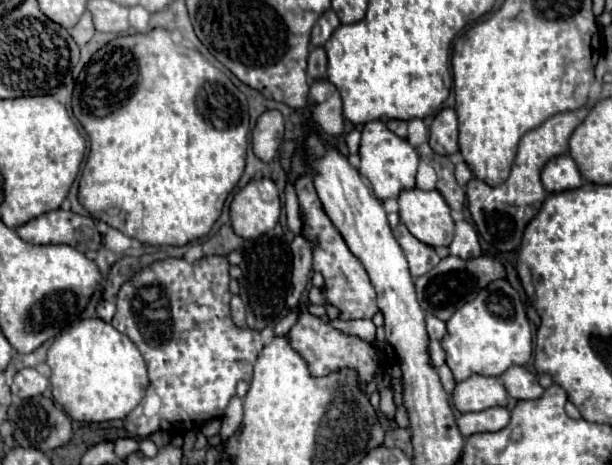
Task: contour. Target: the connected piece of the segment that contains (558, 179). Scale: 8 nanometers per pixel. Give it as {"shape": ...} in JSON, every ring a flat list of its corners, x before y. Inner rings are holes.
{"shape":[[558,155,550,159,542,169,542,185,548,193,566,191,582,185,576,161,570,155]]}

